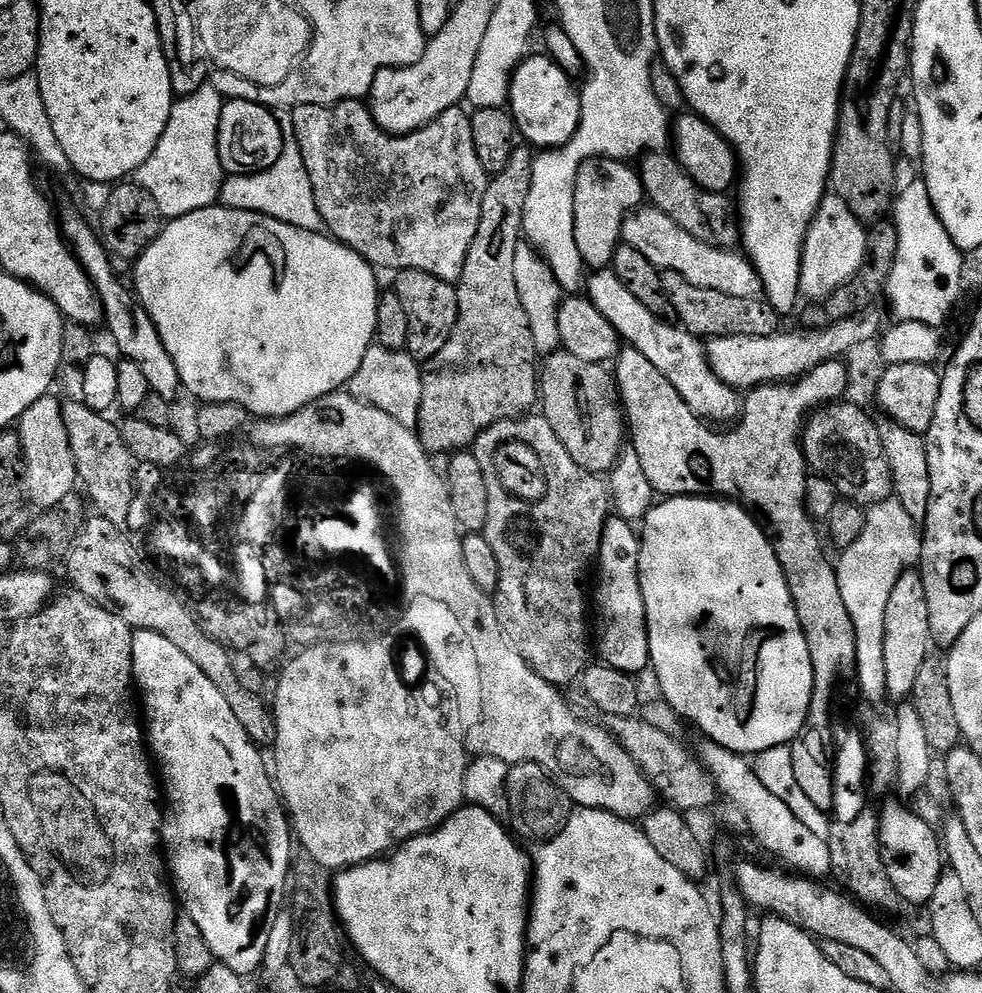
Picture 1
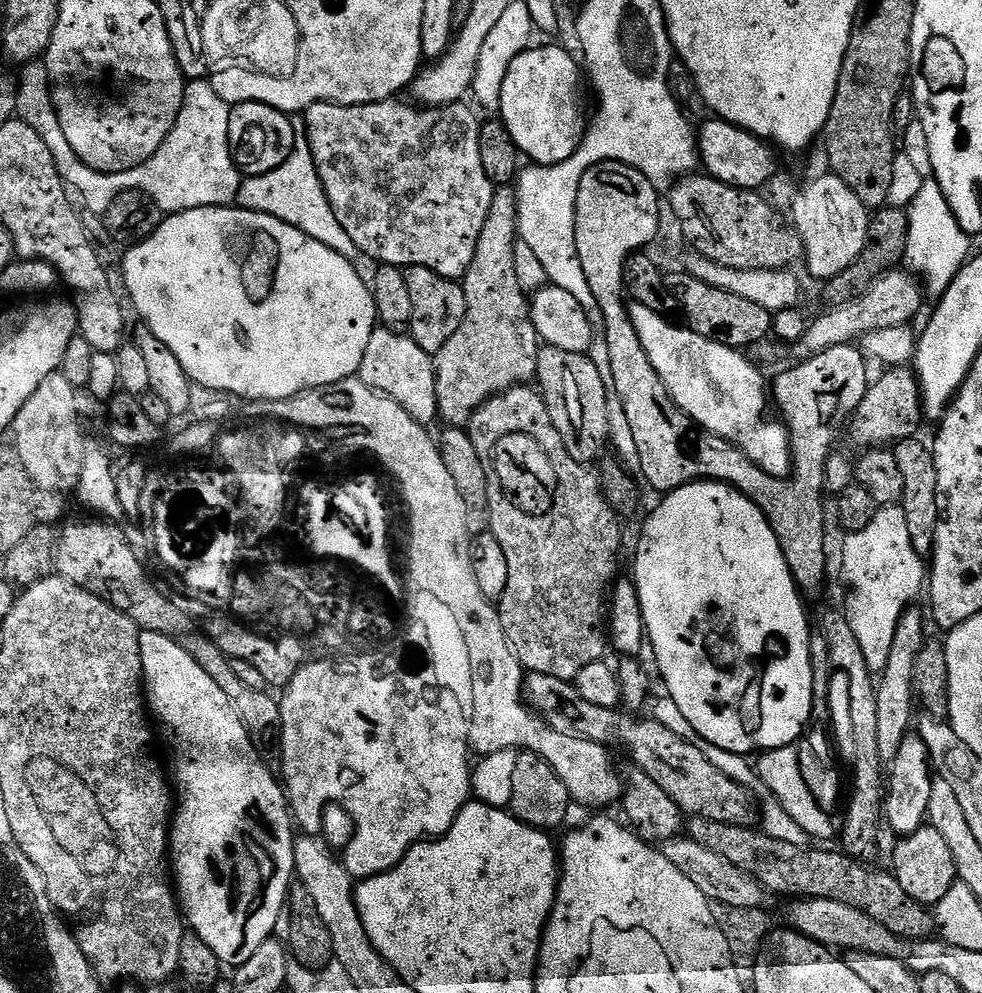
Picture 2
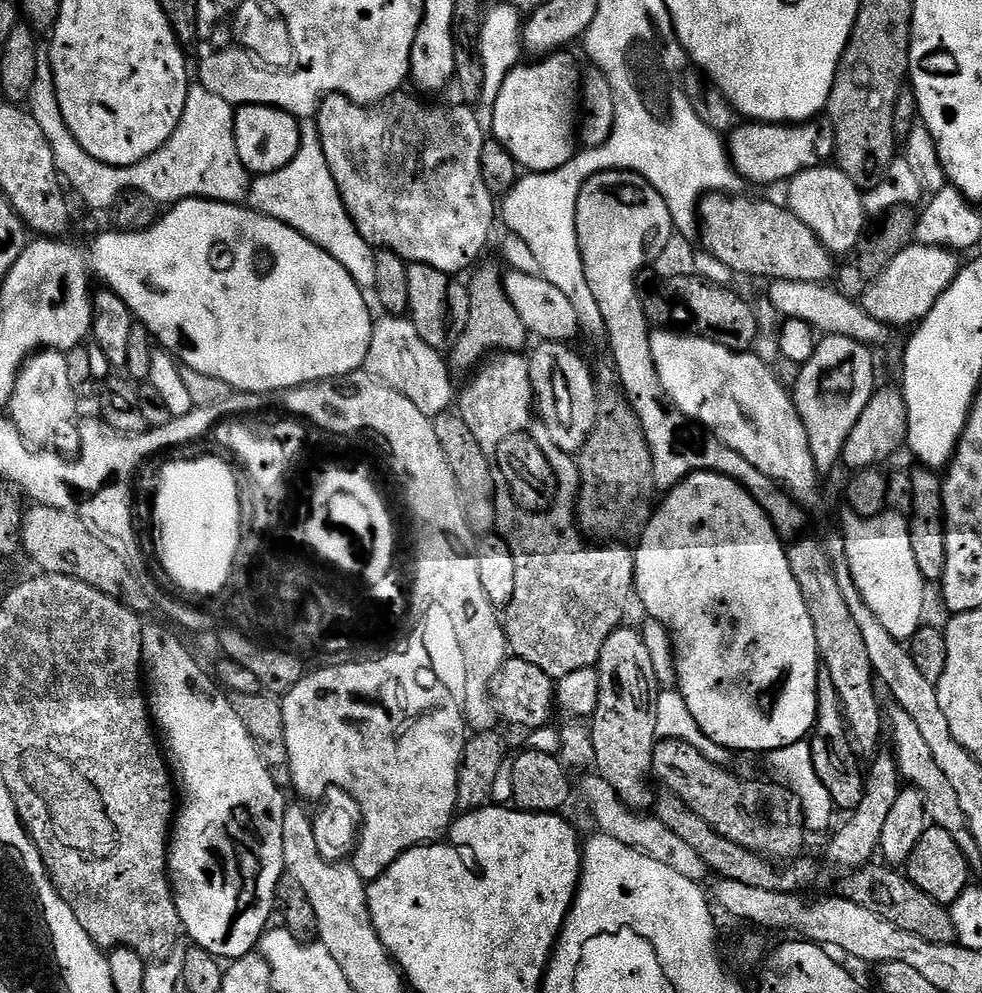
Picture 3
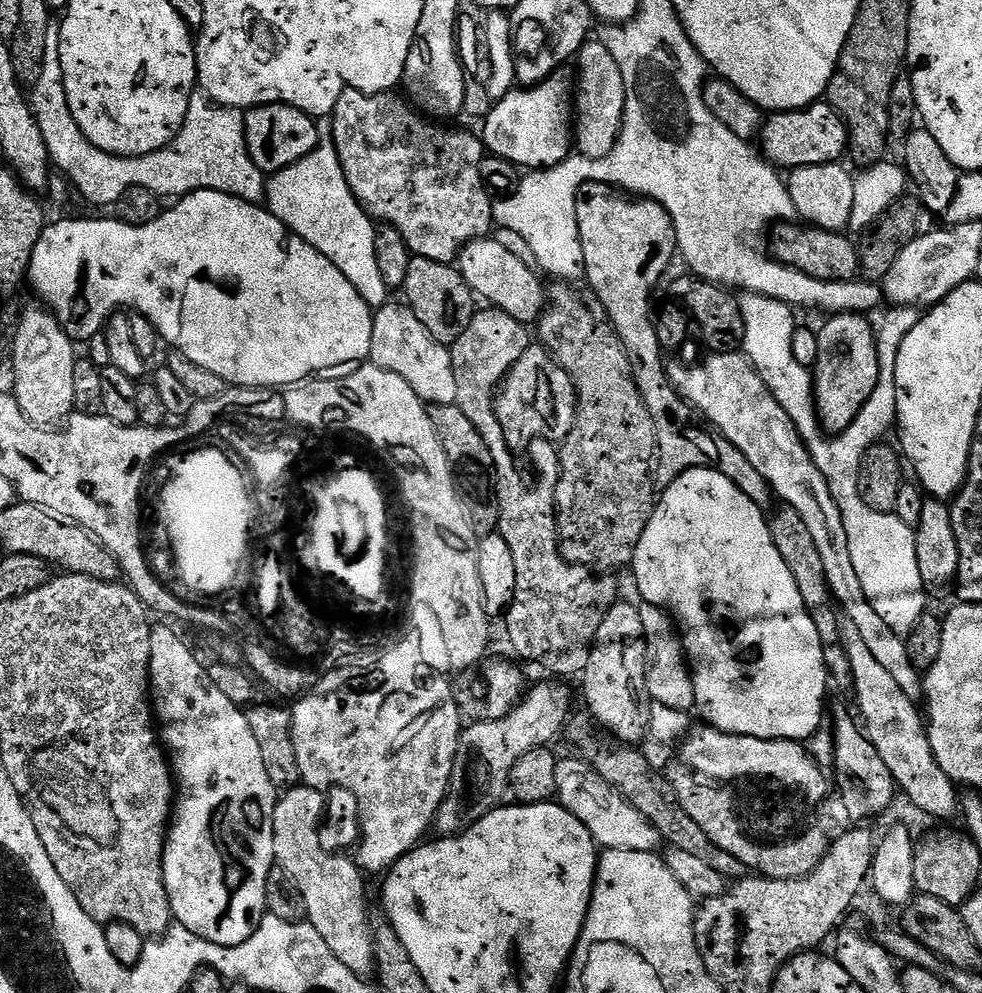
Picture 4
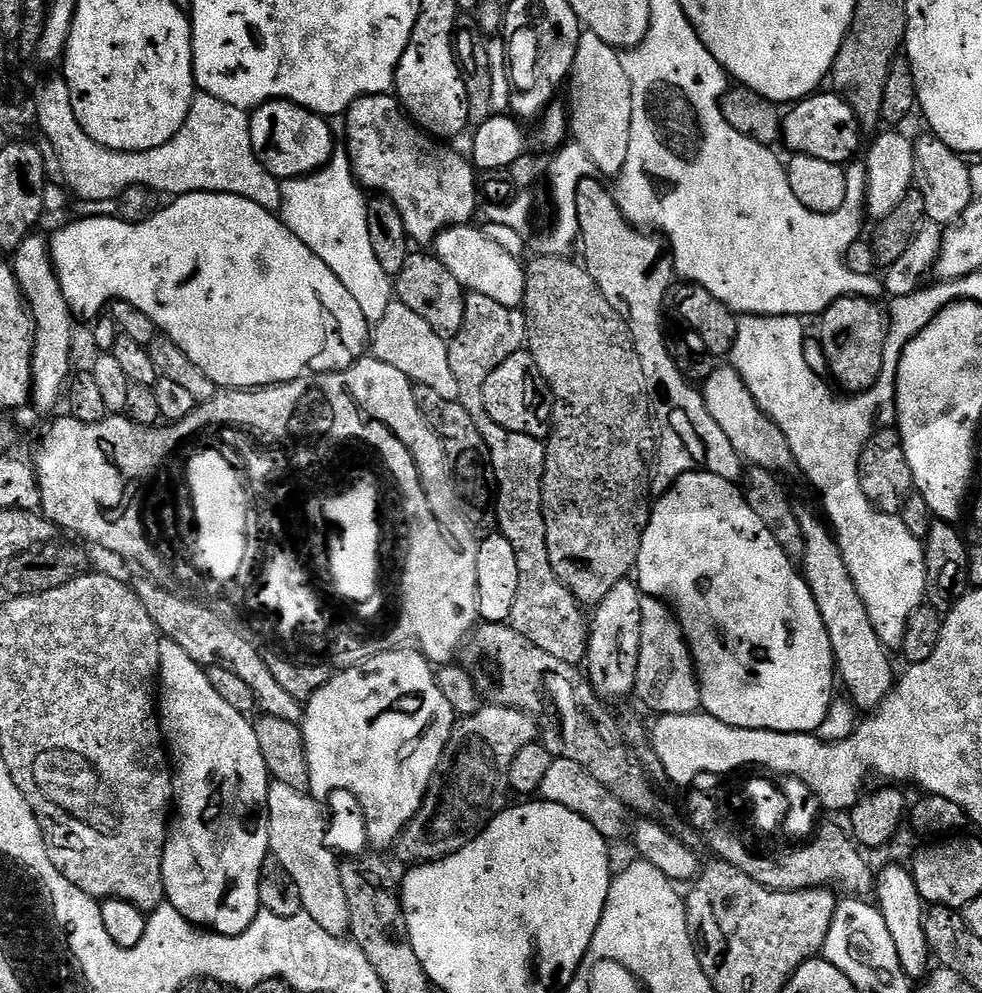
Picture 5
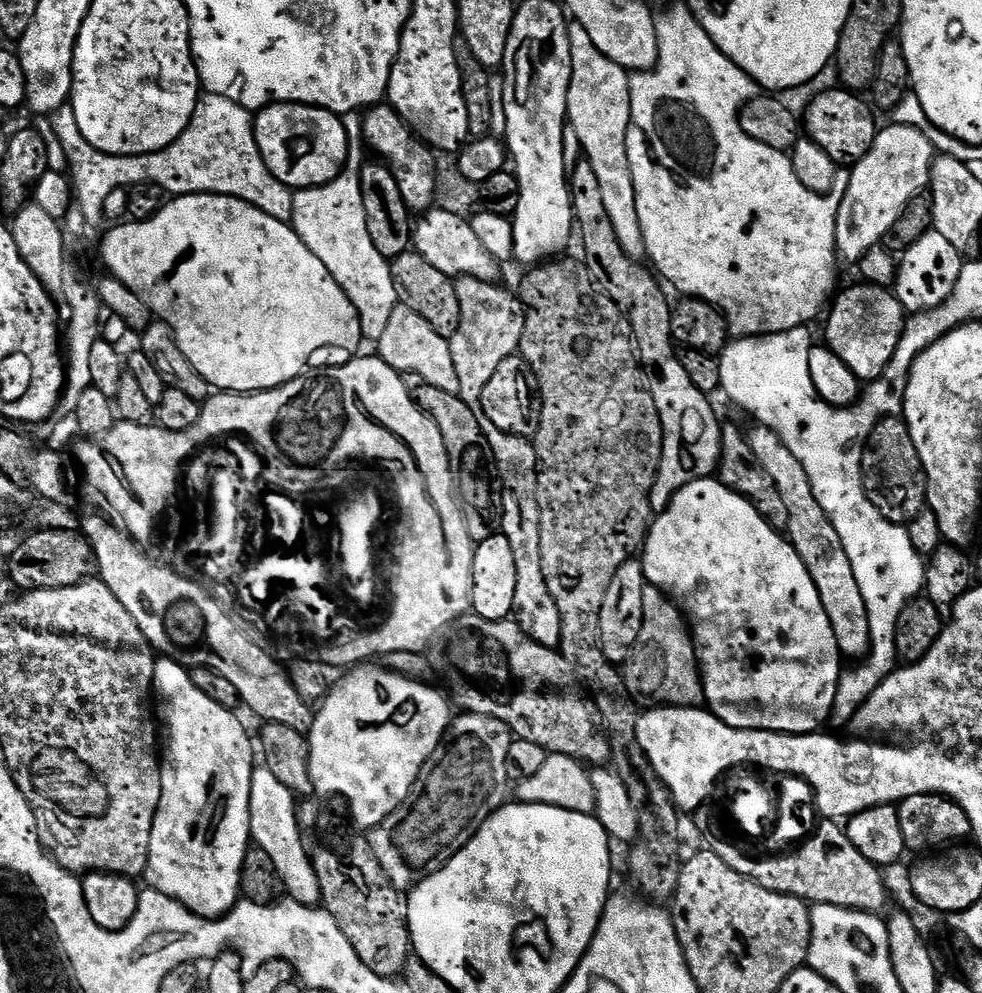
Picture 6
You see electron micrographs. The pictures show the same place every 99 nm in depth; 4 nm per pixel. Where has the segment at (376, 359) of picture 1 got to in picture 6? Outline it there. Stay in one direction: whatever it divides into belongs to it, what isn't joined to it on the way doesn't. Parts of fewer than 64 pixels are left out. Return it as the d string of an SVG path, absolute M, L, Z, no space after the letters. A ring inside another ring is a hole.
M403 306L396 307L394 314L390 314L390 322L378 342L378 348L380 359L386 361L395 372L418 374L418 378L426 378L426 382L430 382L430 386L438 386L438 390L459 393L449 337L438 334L438 330L434 330L422 314L414 314L414 310Z

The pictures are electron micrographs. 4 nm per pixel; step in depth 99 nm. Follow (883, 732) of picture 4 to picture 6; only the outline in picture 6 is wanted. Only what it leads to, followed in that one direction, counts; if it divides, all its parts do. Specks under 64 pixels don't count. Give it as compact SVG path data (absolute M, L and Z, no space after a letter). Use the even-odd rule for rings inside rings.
M756 426L753 429L746 436L748 445L750 450L754 450L754 458L758 458L762 470L766 470L774 486L778 486L778 494L782 494L788 519L786 538L794 550L798 550L798 558L802 558L806 570L810 570L810 578L814 578L818 598L822 598L822 610L826 610L826 618L830 618L830 626L834 629L834 638L838 638L841 657L867 657L872 646L870 614L866 614L866 602L862 598L862 590L858 590L858 578L854 578L850 558L846 558L846 549L842 547L842 538L838 538L838 530L834 530L830 518L826 518L826 510L818 506L810 478L806 478L802 462L786 450L786 442L782 442L782 438L778 438L778 434L769 428Z

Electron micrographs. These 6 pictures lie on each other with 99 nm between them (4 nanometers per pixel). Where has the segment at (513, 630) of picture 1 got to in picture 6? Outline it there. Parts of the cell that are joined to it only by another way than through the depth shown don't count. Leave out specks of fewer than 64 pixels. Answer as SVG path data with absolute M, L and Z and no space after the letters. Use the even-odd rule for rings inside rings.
M461 276L456 280L460 321L458 330L450 338L450 354L454 358L454 371L458 374L458 394L462 402L474 410L478 426L482 426L482 434L488 439L492 461L496 463L496 473L500 475L500 490L504 497L500 503L502 511L498 527L506 542L510 542L510 551L514 554L514 566L518 573L512 607L514 619L531 640L547 648L559 649L562 618L558 614L558 606L554 606L554 598L550 598L550 590L542 574L540 511L536 497L536 446L527 436L511 436L498 430L486 418L480 405L486 382L490 382L490 377L506 358L519 353L524 329L524 303L515 291L507 292L498 285L499 283L479 280L473 276Z

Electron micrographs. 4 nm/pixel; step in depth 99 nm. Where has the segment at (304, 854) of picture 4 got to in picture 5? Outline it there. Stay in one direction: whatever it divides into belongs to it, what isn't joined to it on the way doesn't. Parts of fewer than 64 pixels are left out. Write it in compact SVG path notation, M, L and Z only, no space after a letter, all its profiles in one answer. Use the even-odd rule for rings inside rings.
M273 783L268 789L268 803L266 805L266 823L268 825L268 847L271 855L278 863L286 870L286 874L290 874L290 878L294 878L294 886L298 886L298 890L302 894L302 912L303 915L314 918L314 922L318 922L318 926L322 926L322 930L326 930L330 934L338 937L343 937L349 931L348 923L350 922L350 910L346 902L346 892L342 890L342 878L340 877L341 865L336 864L337 853L328 848L325 844L325 831L326 831L326 812L322 807L320 809L321 801L317 797L309 794L308 792L299 792L285 784Z

